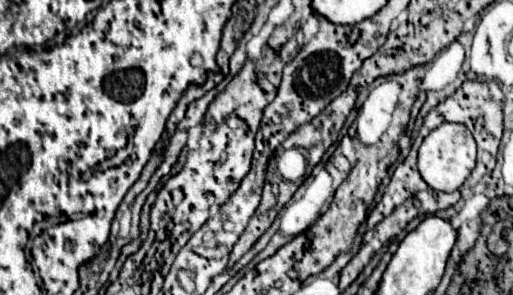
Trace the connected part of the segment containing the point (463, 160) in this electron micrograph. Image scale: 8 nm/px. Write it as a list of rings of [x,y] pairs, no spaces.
[[[441,124],[435,128],[419,148],[419,172],[429,188],[439,192],[455,192],[475,168],[475,140],[461,124]]]

